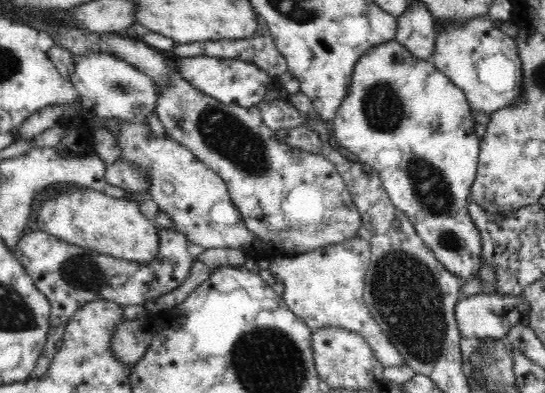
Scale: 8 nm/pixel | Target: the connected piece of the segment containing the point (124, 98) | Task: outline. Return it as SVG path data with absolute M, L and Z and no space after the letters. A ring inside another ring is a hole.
M91 52L75 57L70 80L77 88L82 105L90 116L118 122L145 122L156 112L155 82L135 66L109 53Z

